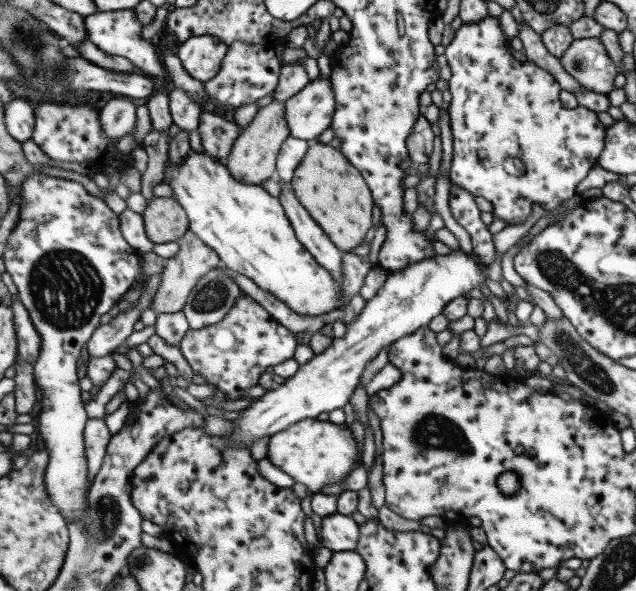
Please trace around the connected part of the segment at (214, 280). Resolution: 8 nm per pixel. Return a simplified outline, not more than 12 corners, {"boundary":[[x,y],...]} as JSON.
{"boundary":[[215,269],[181,310],[192,330],[219,323],[244,296]]}

